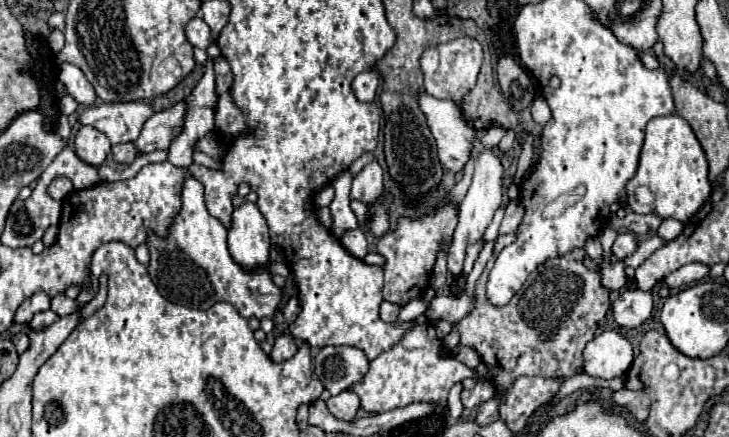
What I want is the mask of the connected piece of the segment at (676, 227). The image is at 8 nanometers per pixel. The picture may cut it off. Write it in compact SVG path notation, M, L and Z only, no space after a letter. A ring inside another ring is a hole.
M667 218L667 220L661 224L661 228L657 230L657 234L659 234L661 238L665 238L665 240L675 240L681 232L683 232L683 224L681 224L679 220L673 220L673 218Z

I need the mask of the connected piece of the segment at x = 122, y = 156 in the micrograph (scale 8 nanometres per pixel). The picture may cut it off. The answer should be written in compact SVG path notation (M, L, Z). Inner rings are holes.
M133 142L131 144L117 144L117 146L113 146L111 154L113 154L115 162L127 162L127 164L131 164L137 158L137 150L133 148Z

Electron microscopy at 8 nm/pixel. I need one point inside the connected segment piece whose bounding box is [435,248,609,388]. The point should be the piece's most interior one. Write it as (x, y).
(543, 331)

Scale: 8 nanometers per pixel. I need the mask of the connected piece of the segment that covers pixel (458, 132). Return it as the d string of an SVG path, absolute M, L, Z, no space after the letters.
M427 92L417 94L417 104L436 140L440 163L451 172L461 172L475 139L474 129L461 118L461 108L449 104L449 100L437 100Z

